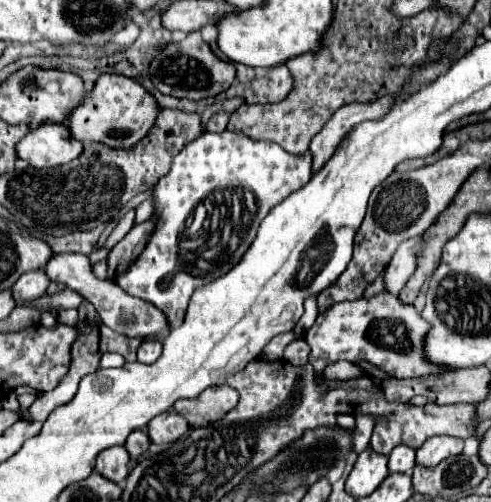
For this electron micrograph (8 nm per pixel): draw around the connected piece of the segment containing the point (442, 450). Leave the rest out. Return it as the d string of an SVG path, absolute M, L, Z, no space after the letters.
M432 436L416 450L416 464L420 466L436 466L448 456L456 456L462 452L464 440L452 436Z

